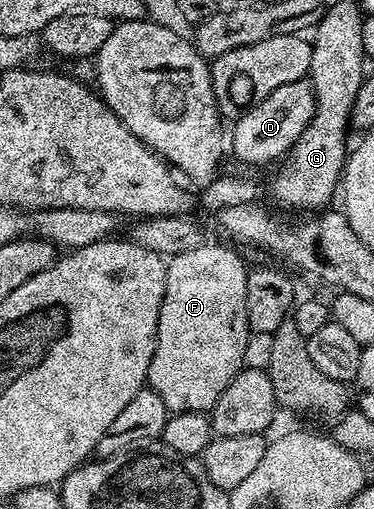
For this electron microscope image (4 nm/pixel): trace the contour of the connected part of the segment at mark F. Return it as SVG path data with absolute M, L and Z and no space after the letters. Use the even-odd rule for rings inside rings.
M200 242L193 250L185 250L185 254L177 254L166 261L165 294L161 302L153 358L147 371L147 384L159 395L161 402L165 402L168 413L210 413L225 386L229 386L229 382L233 382L235 375L245 366L245 346L252 334L245 310L249 268L244 257L240 253L239 256L223 244Z

